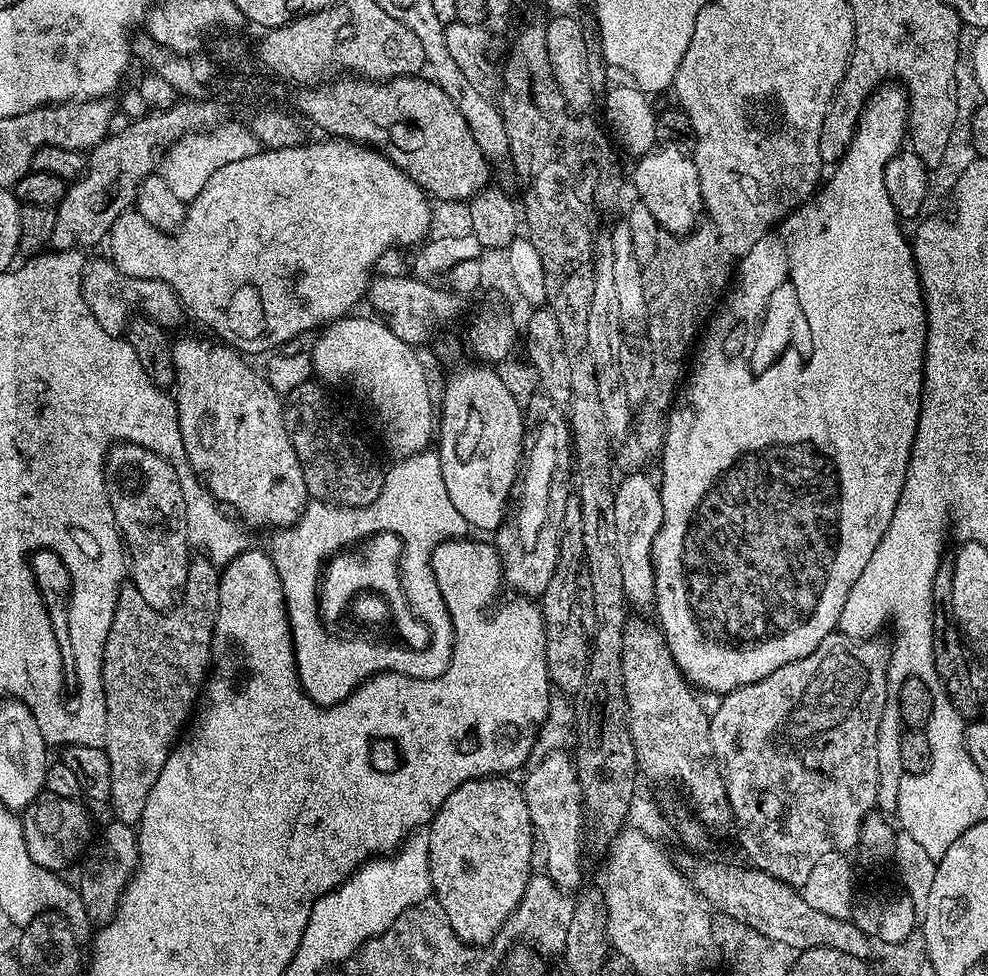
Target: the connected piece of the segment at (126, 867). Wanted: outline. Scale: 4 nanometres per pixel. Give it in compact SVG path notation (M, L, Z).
M111 823L105 826L104 837L101 838L100 845L97 848L95 845L91 849L90 855L83 861L84 869L80 872L78 891L88 919L92 922L95 920L106 922L116 913L116 908L124 893L124 887L132 879L132 875L136 872L136 866L140 862L137 829L130 824Z

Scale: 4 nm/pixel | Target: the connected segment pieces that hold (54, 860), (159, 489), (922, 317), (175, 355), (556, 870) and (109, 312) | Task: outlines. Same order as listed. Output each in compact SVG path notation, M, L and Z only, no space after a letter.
M44 792L36 797L36 801L29 808L24 809L22 821L26 849L38 866L60 874L64 872L63 868L70 867L76 859L79 861L89 851L88 839L92 836L92 820L80 803L79 799L71 800Z
M117 442L108 449L108 456L104 459L104 485L106 486L106 494L110 502L110 510L114 514L114 522L116 529L120 532L120 539L123 547L126 549L126 560L132 563L131 583L136 585L138 594L142 594L142 598L146 598L146 602L150 602L150 606L154 606L154 610L167 613L169 610L175 609L178 604L178 599L181 597L185 586L186 578L188 577L188 566L190 563L190 545L188 542L188 527L186 526L186 502L182 494L182 486L180 479L176 477L176 468L166 458L162 458L158 454L154 454L148 448L143 448L137 444L127 442Z
M888 82L876 89L871 100L864 105L856 135L853 136L850 146L846 150L844 159L835 165L832 177L823 181L822 187L811 198L804 201L791 216L784 217L772 231L767 232L749 252L739 257L738 267L734 272L734 283L727 293L726 299L719 305L718 311L709 319L702 332L702 339L694 352L694 359L690 364L690 371L679 389L678 395L666 416L664 429L664 450L660 464L660 497L662 498L662 526L658 530L658 538L652 547L652 565L656 579L656 599L654 610L658 612L658 627L668 643L670 654L674 662L680 667L680 672L688 683L697 689L705 688L708 692L723 694L733 692L736 688L746 686L750 682L758 682L766 678L766 674L774 674L782 666L790 662L798 662L798 658L806 658L822 642L822 638L833 635L837 631L842 606L846 606L846 594L850 594L850 586L858 582L858 574L866 570L866 562L878 550L878 542L882 542L882 534L886 534L886 526L890 526L890 518L894 518L894 506L898 506L898 497L902 495L902 486L906 482L906 470L910 462L910 454L914 446L914 434L920 417L920 397L924 394L924 347L926 346L926 330L928 329L928 311L924 309L924 295L920 289L920 279L916 269L916 259L912 253L909 237L904 237L902 221L896 215L894 202L890 202L890 194L886 190L884 167L890 158L894 158L906 144L906 129L908 126L908 94L903 87Z
M184 336L172 346L172 361L176 371L174 399L188 464L207 486L212 497L225 509L235 513L249 529L290 528L300 520L310 503L310 497L306 490L306 478L302 478L298 454L294 454L290 434L286 434L285 401L274 390L265 373L260 370L255 372L235 348L208 340L200 336Z
M561 750L535 761L527 769L528 777L522 780L522 787L539 847L544 847L547 875L561 889L572 890L580 880L580 831L586 828L586 813L580 799L576 761L566 753Z
M89 259L80 274L80 289L84 295L90 314L106 330L106 334L123 337L126 332L126 315L143 314L148 319L158 322L164 328L175 330L180 319L186 316L186 309L180 302L180 295L166 282L158 282L154 278L134 278L122 274L112 265L111 259Z

